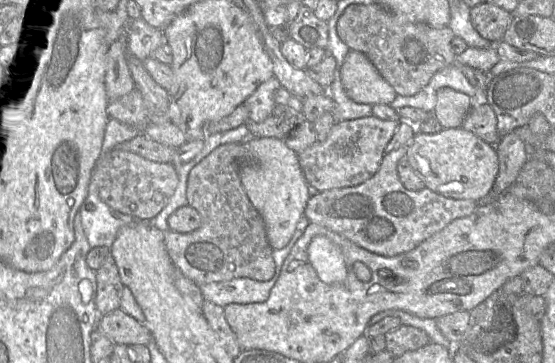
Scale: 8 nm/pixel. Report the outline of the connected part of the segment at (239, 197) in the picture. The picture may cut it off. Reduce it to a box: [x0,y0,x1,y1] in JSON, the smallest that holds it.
[164,143,275,286]

